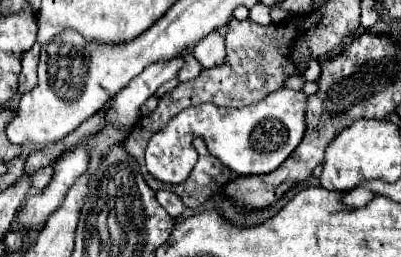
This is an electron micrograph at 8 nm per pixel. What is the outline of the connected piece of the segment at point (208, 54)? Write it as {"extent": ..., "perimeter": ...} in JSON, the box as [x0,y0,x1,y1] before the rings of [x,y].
{"extent":[194,31,226,69],"perimeter":[[[212,31],[210,35],[206,35],[206,39],[202,39],[202,41],[196,43],[194,57],[200,61],[200,65],[204,69],[220,65],[224,61],[224,57],[226,57],[224,37],[218,31]]]}

